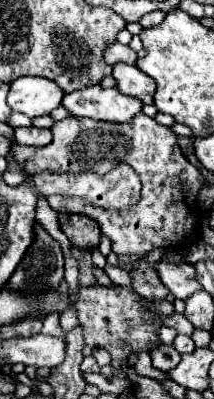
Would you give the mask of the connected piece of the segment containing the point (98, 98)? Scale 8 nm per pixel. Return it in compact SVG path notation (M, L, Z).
M91 85L63 97L63 105L75 117L91 117L113 123L127 123L133 115L141 113L143 103L135 97L123 95L117 89L103 89L101 85Z

